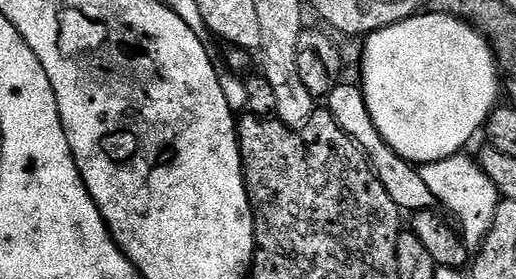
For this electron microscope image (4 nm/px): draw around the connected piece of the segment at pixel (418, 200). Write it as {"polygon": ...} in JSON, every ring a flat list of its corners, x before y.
{"polygon":[[338,84,327,95,327,109,329,115,335,120,335,124,339,124,339,128,343,128,343,132,347,132,347,136,351,136,353,143,365,153,370,170,375,172,379,184,383,184,383,188,387,188,387,196,391,196,391,200,395,200,395,204,400,210,416,212,434,209,435,199,431,188,427,188,427,184,423,184,423,176,415,169,414,163,403,160,403,156,396,154,387,144,387,140,383,140,383,136,379,136,379,128,375,128,375,120,371,120,371,112,367,108,364,89,360,85,345,85]]}

